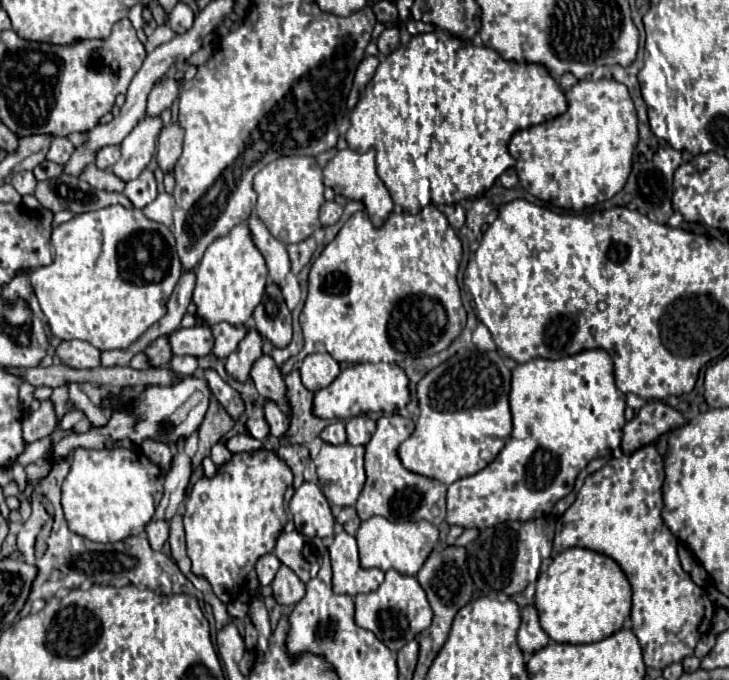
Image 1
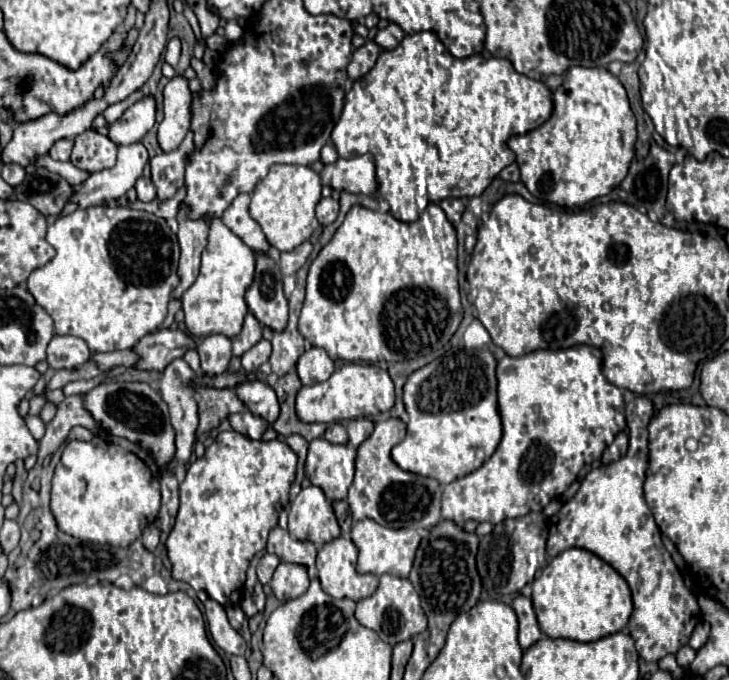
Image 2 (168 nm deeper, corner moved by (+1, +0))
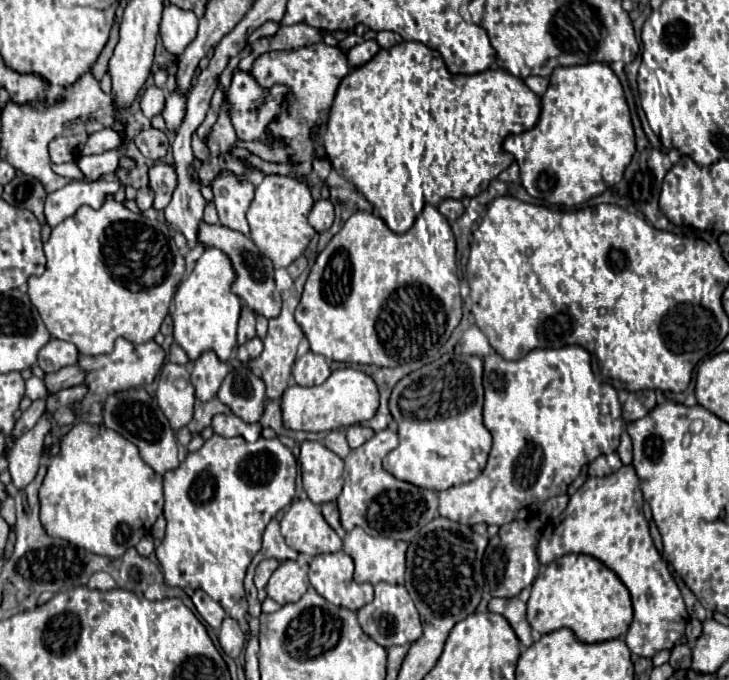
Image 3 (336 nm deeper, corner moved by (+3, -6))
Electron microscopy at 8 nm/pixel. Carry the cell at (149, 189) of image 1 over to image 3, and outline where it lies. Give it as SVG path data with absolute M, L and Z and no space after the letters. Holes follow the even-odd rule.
M142 187L142 189L138 189L136 203L138 203L138 207L140 207L142 211L150 209L150 207L152 207L152 201L154 201L154 193L152 193L150 187Z

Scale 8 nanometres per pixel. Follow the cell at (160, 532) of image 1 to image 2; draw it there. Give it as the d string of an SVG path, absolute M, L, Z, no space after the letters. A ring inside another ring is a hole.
M148 525L144 531L142 531L142 545L148 549L148 551L154 551L160 543L160 531L156 525Z

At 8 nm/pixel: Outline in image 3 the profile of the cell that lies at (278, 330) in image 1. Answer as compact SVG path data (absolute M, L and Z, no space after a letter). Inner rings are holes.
M200 221L198 225L198 243L202 243L204 247L216 247L220 251L224 251L232 263L232 269L236 273L236 279L232 283L232 293L236 293L244 305L248 305L252 311L264 315L264 317L276 317L276 313L280 313L280 293L274 287L274 267L272 261L268 257L264 257L260 253L260 249L256 249L254 241L234 229L228 229L224 225L208 225L206 221Z

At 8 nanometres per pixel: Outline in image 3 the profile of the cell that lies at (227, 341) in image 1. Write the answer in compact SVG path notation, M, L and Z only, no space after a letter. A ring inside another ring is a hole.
M208 351L194 363L194 367L190 367L190 371L192 369L194 373L190 373L190 383L194 387L196 399L210 401L218 393L220 381L228 373L226 363L222 363L212 351Z

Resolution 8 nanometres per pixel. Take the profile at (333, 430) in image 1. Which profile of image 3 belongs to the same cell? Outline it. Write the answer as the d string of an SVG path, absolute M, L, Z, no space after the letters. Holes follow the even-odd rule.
M330 431L330 433L326 435L326 439L324 439L324 445L326 445L330 451L334 451L338 457L342 457L342 459L350 453L350 447L348 447L348 443L346 443L344 431Z

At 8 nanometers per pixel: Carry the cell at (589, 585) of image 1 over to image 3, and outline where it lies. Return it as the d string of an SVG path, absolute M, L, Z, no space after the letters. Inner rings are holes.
M564 555L536 577L528 599L526 619L542 635L570 627L584 643L624 637L632 623L632 603L626 585L602 561L590 555Z

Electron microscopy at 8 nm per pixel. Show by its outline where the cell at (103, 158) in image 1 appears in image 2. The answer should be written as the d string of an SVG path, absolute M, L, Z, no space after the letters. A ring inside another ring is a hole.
M88 129L74 139L70 163L88 173L102 171L116 163L116 147L118 145L110 137Z

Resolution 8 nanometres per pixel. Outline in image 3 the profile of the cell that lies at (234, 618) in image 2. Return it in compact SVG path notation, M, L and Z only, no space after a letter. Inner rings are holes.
M224 617L220 631L218 631L218 641L220 647L230 655L230 657L238 657L242 647L244 647L244 633L238 627L238 623L232 617Z

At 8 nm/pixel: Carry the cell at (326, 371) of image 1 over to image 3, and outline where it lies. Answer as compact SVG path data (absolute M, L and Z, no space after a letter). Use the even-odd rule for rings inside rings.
M308 351L306 355L296 359L292 375L298 385L304 385L304 387L320 385L328 379L330 367L328 367L328 361L324 355L316 355L316 353Z

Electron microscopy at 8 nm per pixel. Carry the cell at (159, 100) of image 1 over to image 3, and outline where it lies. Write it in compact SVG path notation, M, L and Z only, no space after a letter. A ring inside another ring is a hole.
M104 127L102 131L98 133L92 133L86 141L86 145L82 147L80 155L98 155L98 153L104 153L104 151L110 151L110 149L116 149L118 145L122 143L122 135Z

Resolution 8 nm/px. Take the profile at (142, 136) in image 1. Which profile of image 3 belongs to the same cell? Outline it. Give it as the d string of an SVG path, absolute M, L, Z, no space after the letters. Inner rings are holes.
M70 181L66 187L48 193L44 201L44 217L50 227L62 223L66 217L72 217L78 207L90 205L92 209L98 209L104 203L104 197L108 193L116 193L120 189L118 181Z

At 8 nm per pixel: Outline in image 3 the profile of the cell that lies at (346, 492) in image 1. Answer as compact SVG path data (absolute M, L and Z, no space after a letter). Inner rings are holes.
M304 441L300 445L302 487L312 503L322 505L336 501L344 485L344 461L318 441Z

